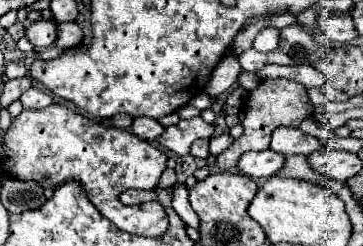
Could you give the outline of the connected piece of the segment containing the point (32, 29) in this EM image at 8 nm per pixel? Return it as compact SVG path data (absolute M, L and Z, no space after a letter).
M48 20L32 22L26 28L26 34L24 36L30 40L30 44L34 46L34 50L48 48L56 40L56 24L54 22L48 22Z

